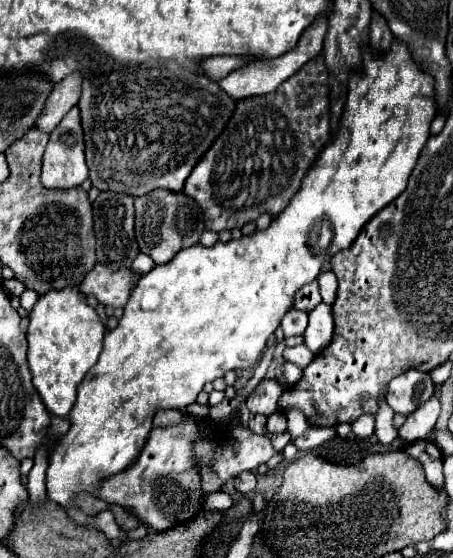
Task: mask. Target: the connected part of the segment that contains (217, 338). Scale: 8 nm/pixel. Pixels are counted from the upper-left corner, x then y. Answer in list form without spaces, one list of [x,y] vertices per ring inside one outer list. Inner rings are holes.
[[[394,41],[392,49],[384,55],[366,51],[364,71],[350,77],[348,99],[338,133],[332,143],[322,149],[320,161],[310,167],[300,191],[292,197],[284,213],[280,213],[264,231],[232,239],[230,243],[218,241],[214,247],[204,247],[200,243],[192,245],[182,249],[172,261],[156,265],[150,273],[142,275],[124,307],[118,327],[106,333],[98,363],[78,385],[78,399],[70,411],[70,431],[60,437],[60,445],[48,455],[46,495],[58,503],[76,525],[88,527],[96,517],[96,513],[84,513],[80,509],[76,495],[86,493],[98,497],[104,479],[122,473],[136,461],[152,429],[156,411],[184,411],[196,401],[208,381],[224,377],[226,371],[256,365],[266,347],[266,339],[276,331],[286,311],[292,309],[294,293],[302,285],[314,281],[320,267],[338,251],[348,249],[368,219],[406,189],[418,155],[430,137],[430,123],[436,115],[432,83],[432,77],[416,67],[408,47],[400,41]],[[322,225],[328,225],[330,231],[330,243],[326,245],[318,243]]]

